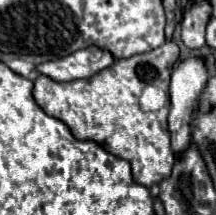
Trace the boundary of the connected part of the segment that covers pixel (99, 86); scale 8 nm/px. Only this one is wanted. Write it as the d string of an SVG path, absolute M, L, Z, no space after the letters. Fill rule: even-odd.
M165 41L161 47L149 53L119 59L111 67L95 73L89 79L61 83L53 81L47 75L39 75L35 79L33 97L47 115L67 123L67 127L77 139L91 139L99 145L107 145L109 153L129 161L135 183L151 187L167 179L175 163L173 151L169 147L167 129L169 105L161 107L159 111L143 111L139 107L139 95L145 89L145 85L155 85L167 91L169 75L173 71L173 63L177 61L177 57L179 47L173 41Z

